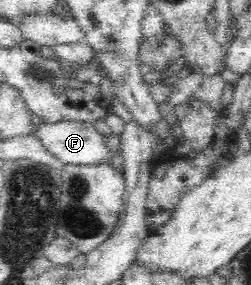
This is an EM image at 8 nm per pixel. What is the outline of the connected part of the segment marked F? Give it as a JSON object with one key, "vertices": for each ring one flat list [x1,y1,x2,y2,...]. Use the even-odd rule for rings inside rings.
{"vertices":[[36,121,32,134,64,165,112,164,112,154,104,135,98,133,92,123,66,121,48,124]]}

